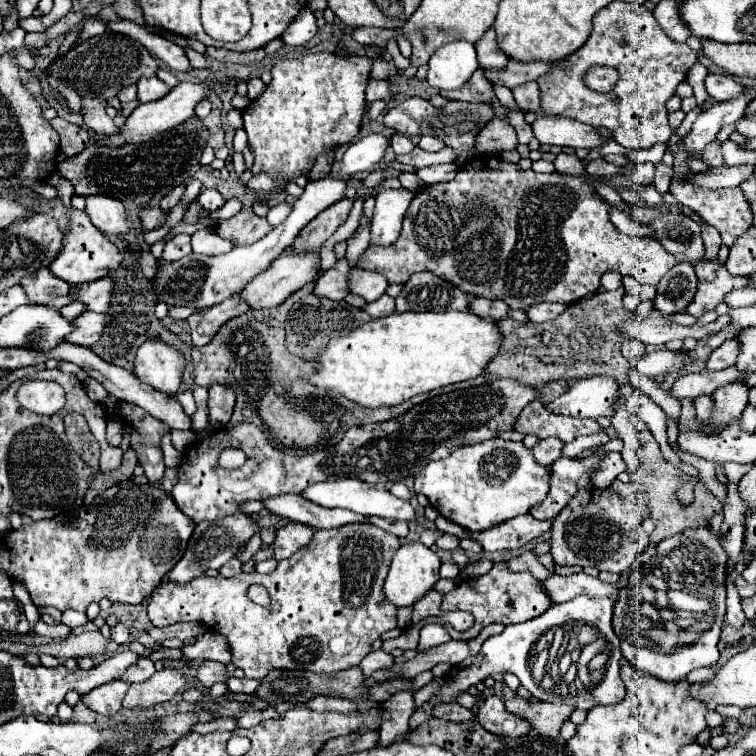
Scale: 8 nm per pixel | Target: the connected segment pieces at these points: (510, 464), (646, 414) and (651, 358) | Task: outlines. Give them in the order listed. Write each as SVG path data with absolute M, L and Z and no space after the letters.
M493 438L463 446L439 462L429 462L415 476L415 492L425 494L431 506L465 530L479 532L509 518L527 514L549 492L551 468L539 466L523 442Z
M633 390L629 394L629 400L627 400L627 410L635 416L639 416L647 426L649 430L653 432L655 440L659 442L661 446L661 452L663 456L669 460L669 462L679 462L679 456L669 448L667 444L667 426L665 426L665 412L641 390Z
M655 350L643 356L643 360L637 364L637 370L653 378L659 372L679 372L685 362L687 362L687 352Z

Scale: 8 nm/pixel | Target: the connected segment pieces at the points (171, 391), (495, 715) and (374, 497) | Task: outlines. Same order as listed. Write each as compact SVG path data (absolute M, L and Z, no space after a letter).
M159 340L143 342L135 356L135 376L153 390L165 392L169 396L177 394L183 368L183 354Z
M491 696L479 706L477 722L487 732L497 734L497 736L509 736L509 738L525 736L531 730L531 724L527 724L527 722L523 722L523 718L507 712L507 708L499 696Z
M341 478L341 480L335 480L335 482L319 482L319 484L303 490L301 496L307 498L309 502L317 502L317 506L323 506L323 508L345 508L345 510L365 514L365 516L383 516L383 518L393 518L393 520L417 518L425 528L435 530L435 524L427 518L419 518L417 512L413 510L413 506L407 500L395 498L389 490L367 486L365 482L359 482L357 478Z

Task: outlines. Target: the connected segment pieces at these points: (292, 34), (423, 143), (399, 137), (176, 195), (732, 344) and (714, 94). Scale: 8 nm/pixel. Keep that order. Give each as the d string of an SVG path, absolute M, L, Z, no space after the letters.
M303 8L303 12L295 16L295 22L291 22L291 26L283 32L281 38L291 46L299 46L311 40L315 34L317 34L317 20L309 8Z
M421 136L419 144L417 144L421 150L427 150L427 152L439 152L445 148L445 144L439 140L439 138L433 138L433 136Z
M393 134L393 136L391 136L391 148L393 148L395 154L409 154L415 146L411 144L411 140L409 140L407 136L403 136L403 134Z
M181 184L181 186L175 186L163 200L161 200L161 204L159 204L159 208L163 210L163 212L169 212L179 200L181 200L181 196L183 196L183 190L185 190L185 186Z
M727 340L725 344L721 344L707 360L705 368L707 370L721 370L721 368L727 368L727 366L733 366L735 364L735 358L737 358L737 352L739 352L739 344L733 340Z
M709 74L709 76L705 78L705 90L707 90L707 94L709 94L713 100L721 102L721 100L735 98L735 96L743 90L743 86L737 84L733 76Z

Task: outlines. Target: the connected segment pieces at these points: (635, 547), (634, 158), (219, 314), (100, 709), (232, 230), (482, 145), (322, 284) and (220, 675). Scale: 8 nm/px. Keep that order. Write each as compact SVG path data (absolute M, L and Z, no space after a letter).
M587 486L569 502L569 506L553 520L551 554L559 566L595 566L607 572L625 572L635 562L643 544L635 542L635 530L645 518L645 506L629 498L619 498L609 490Z
M658 143L648 149L633 149L626 154L626 156L629 161L635 162L635 164L646 162L652 162L655 164L662 160L665 152L665 144Z
M233 294L231 298L227 298L227 302L221 302L217 306L211 308L203 308L201 312L195 312L187 318L189 326L191 326L191 338L193 338L193 346L201 348L205 346L219 330L219 326L243 312L247 312L247 304L239 298L239 294Z
M113 680L113 682L107 682L103 686L97 686L95 690L91 690L89 694L83 696L83 702L95 710L97 714L107 714L107 716L113 716L115 712L121 710L121 700L125 696L125 692L129 690L129 682L123 682L123 680Z
M241 210L237 216L229 220L219 220L215 232L221 238L229 238L235 242L235 246L253 244L259 238L263 238L271 230L271 224L265 218L255 216L251 210Z
M495 118L479 132L475 146L479 148L481 154L497 154L497 152L513 150L517 148L515 128L505 120Z
M343 258L331 270L323 272L315 280L315 294L331 300L343 300L351 292L347 286L347 274L349 274L349 266L347 260Z
M203 660L203 664L197 668L197 680L205 688L211 688L215 682L225 682L227 680L227 668L221 662Z

